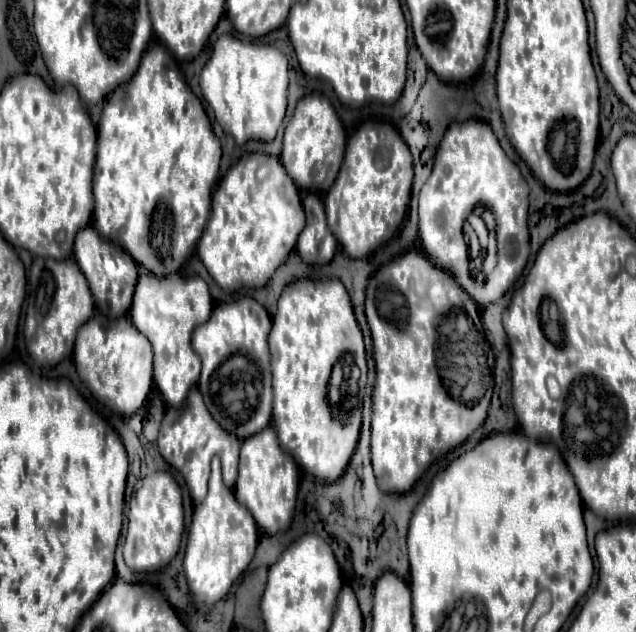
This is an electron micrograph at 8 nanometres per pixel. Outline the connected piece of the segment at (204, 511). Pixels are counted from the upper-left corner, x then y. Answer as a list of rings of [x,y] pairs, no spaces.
[[[214,458],[210,482],[208,482],[208,496],[194,510],[190,532],[188,532],[186,556],[184,556],[186,582],[196,602],[204,606],[212,606],[228,594],[236,578],[248,568],[258,544],[258,536],[260,534],[256,522],[252,520],[252,514],[246,508],[240,508],[232,490],[224,486],[220,460]]]

